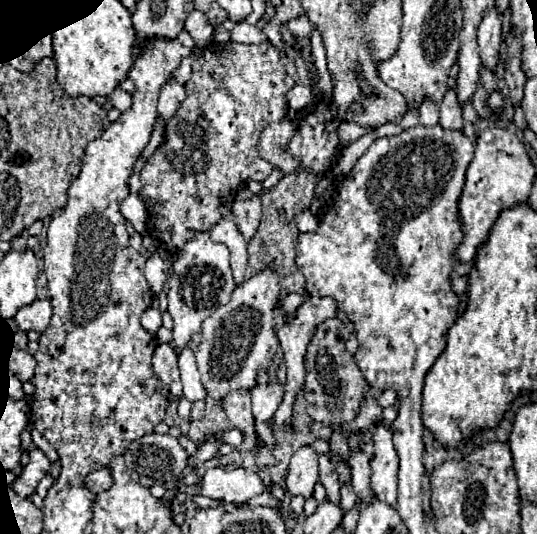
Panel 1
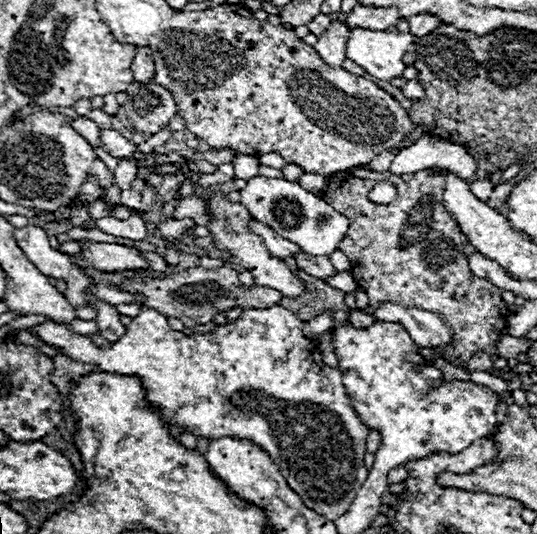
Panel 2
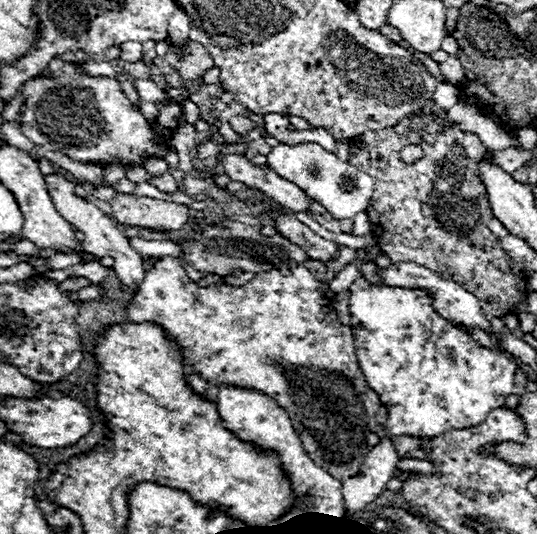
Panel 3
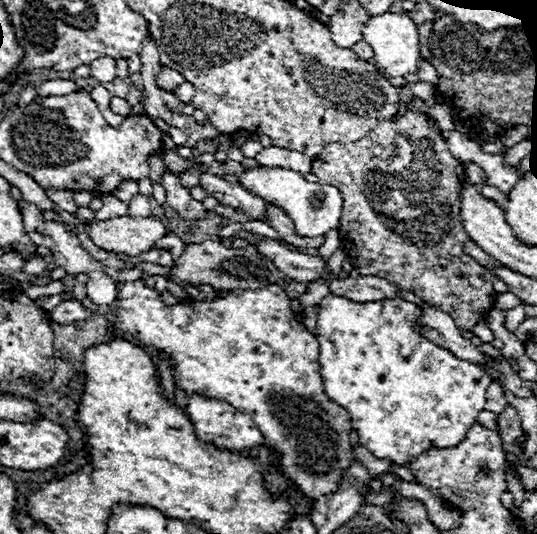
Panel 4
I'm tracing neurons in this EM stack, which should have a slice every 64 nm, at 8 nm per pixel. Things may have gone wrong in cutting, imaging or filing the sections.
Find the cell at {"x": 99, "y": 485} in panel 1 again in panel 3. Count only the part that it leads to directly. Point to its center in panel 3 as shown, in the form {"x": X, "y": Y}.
{"x": 180, "y": 23}

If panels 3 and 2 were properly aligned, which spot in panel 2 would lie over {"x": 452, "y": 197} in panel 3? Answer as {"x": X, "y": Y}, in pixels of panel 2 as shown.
{"x": 427, "y": 229}

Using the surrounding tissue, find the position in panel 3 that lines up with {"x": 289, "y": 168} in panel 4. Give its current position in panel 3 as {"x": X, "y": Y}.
{"x": 319, "y": 151}

